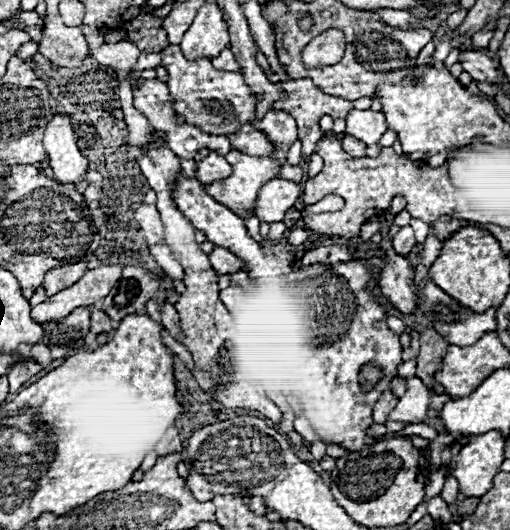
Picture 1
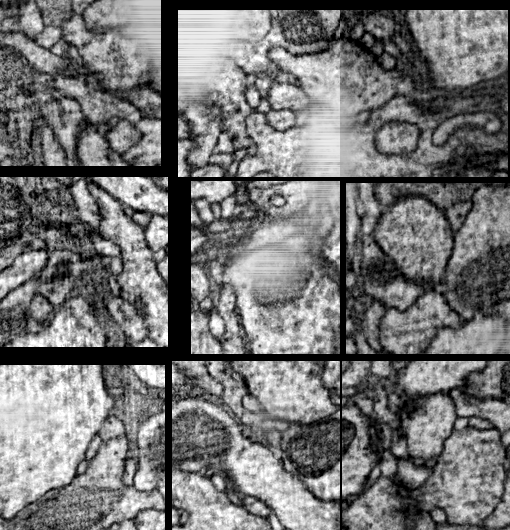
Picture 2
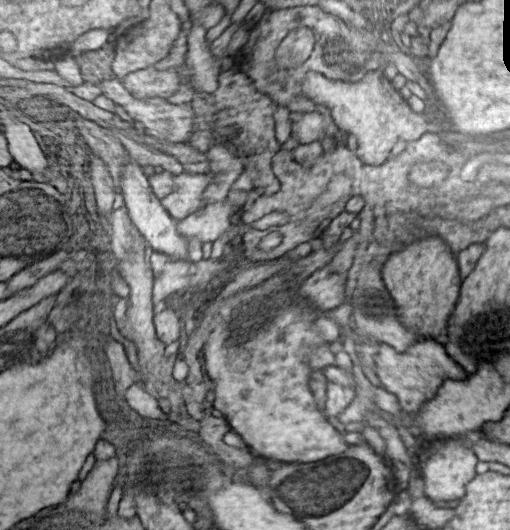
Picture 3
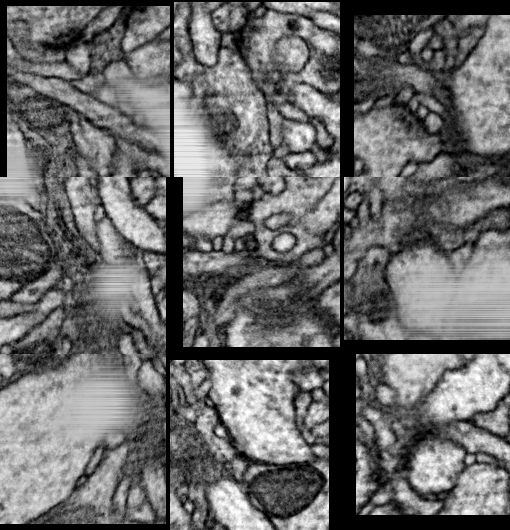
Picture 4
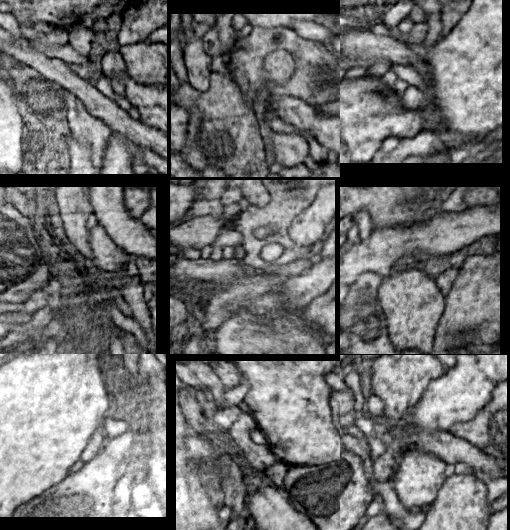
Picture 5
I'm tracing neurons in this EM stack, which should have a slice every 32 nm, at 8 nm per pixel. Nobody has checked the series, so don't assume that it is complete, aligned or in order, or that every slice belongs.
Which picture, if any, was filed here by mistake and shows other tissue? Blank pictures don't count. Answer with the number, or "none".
none

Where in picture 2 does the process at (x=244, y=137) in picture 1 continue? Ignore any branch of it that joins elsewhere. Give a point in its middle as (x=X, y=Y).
(x=153, y=105)

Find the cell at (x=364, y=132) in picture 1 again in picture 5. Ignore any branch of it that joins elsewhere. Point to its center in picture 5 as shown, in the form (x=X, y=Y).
(x=286, y=148)

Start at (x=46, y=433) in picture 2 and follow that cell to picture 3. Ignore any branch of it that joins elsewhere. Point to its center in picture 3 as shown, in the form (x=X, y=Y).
(x=22, y=443)

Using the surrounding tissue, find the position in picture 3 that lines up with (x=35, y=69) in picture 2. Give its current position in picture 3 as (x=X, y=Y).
(x=80, y=115)

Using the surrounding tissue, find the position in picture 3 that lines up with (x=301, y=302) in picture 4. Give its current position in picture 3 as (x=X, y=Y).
(x=277, y=297)

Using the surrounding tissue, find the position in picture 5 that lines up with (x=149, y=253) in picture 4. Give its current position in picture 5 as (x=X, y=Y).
(x=143, y=259)

